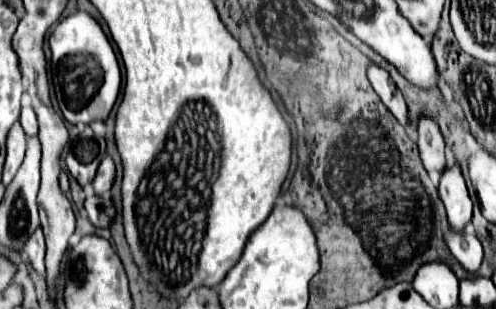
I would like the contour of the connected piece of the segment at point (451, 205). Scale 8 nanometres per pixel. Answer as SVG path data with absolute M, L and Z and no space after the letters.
M445 168L439 182L439 196L447 208L449 226L453 230L463 230L471 220L471 198L461 168Z

